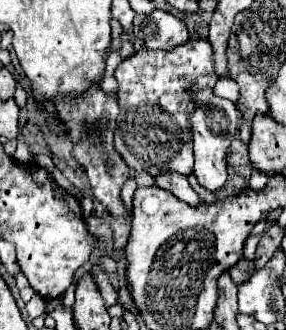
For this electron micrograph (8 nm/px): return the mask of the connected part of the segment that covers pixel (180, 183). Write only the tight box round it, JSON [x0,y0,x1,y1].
[154,173,202,205]

